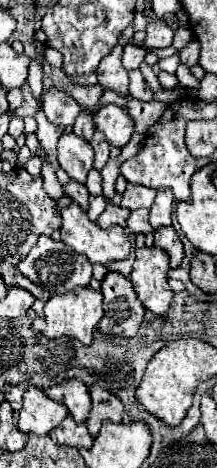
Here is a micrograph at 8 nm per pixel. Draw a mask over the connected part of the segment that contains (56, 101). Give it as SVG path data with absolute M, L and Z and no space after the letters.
M55 88L43 92L43 112L47 120L59 128L73 126L81 110L83 108L65 92L59 92Z

